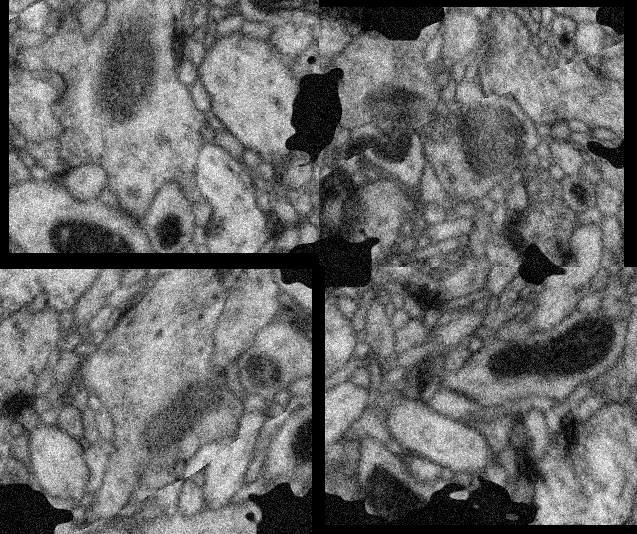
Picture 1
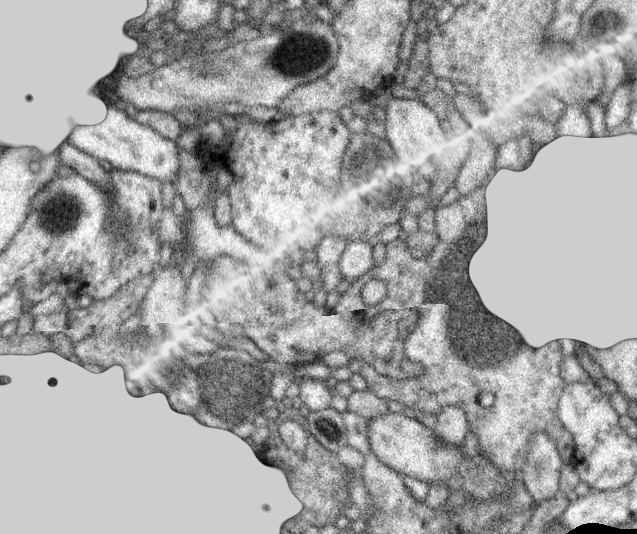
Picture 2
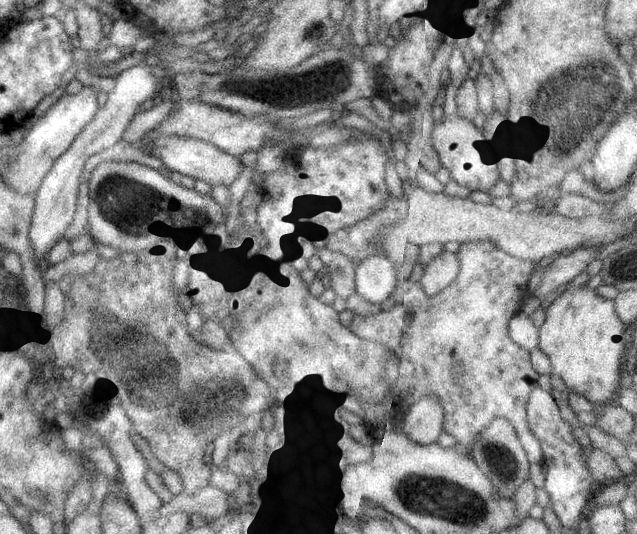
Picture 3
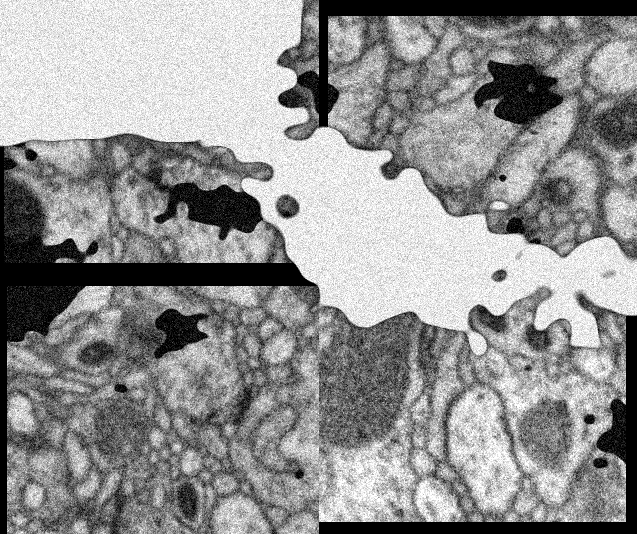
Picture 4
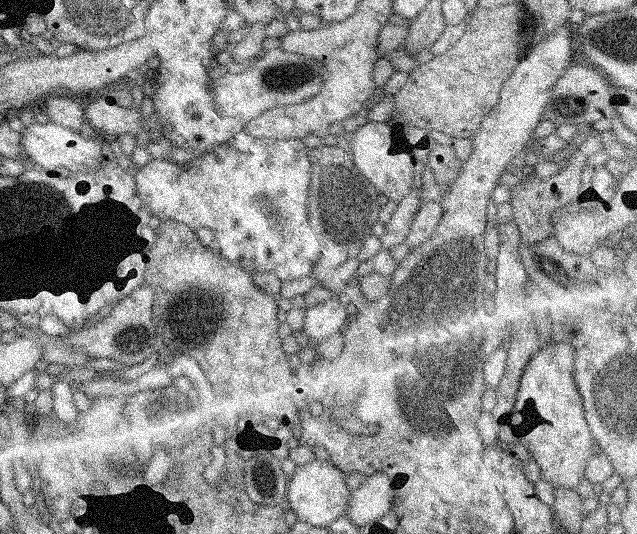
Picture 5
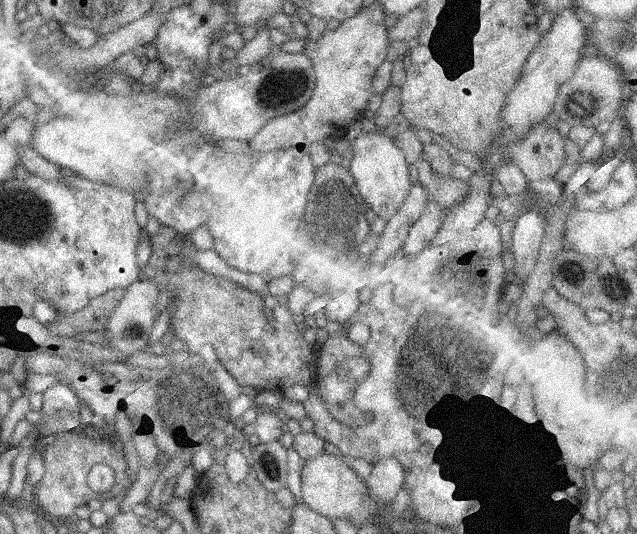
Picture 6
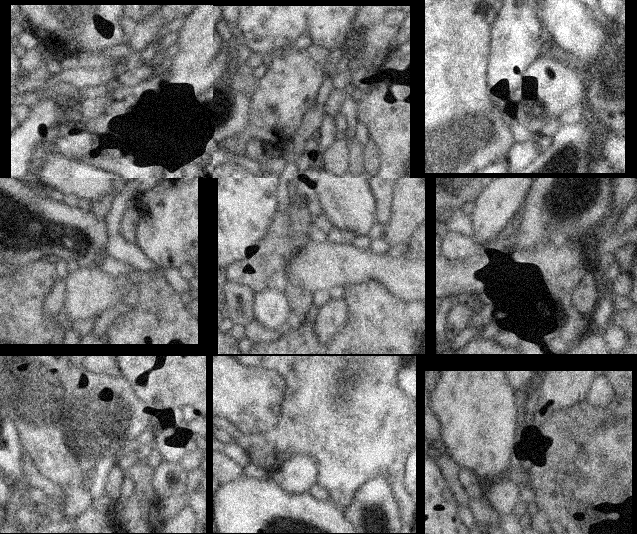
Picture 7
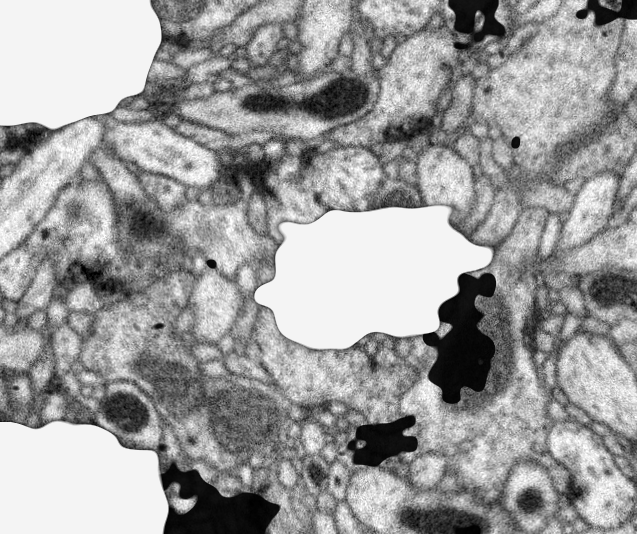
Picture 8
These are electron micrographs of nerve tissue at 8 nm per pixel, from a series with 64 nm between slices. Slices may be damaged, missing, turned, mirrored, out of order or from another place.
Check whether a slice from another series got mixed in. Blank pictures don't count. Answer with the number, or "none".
none

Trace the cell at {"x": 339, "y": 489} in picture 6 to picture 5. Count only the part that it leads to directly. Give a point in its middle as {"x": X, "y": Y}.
{"x": 316, "y": 491}

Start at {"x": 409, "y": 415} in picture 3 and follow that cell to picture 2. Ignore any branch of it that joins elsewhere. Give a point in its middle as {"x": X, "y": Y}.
{"x": 451, "y": 425}

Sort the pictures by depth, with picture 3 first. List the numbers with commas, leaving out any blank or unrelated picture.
3, 7, 1, 8, 2, 6, 4, 5

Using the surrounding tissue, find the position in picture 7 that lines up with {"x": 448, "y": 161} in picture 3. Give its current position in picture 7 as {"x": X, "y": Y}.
{"x": 332, "y": 207}

